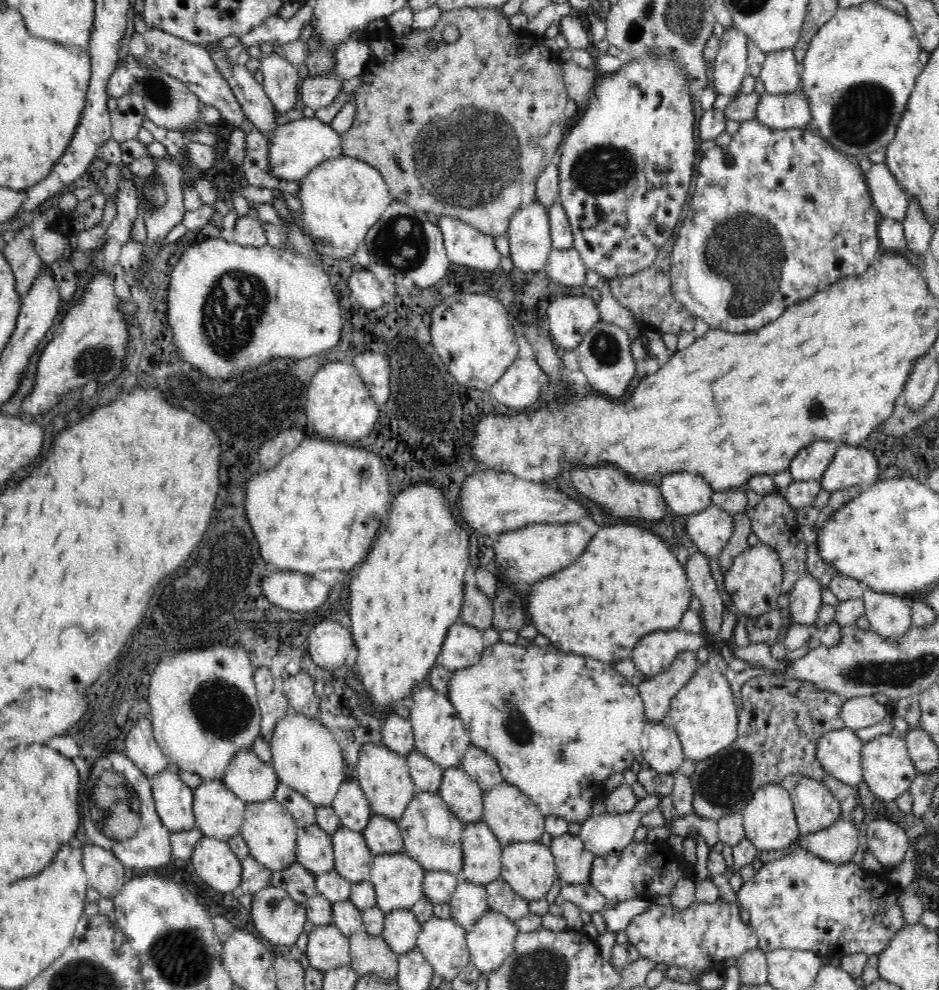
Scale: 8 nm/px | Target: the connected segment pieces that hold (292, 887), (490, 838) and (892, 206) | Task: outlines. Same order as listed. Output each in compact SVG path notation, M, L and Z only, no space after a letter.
M298 862L290 865L289 868L273 874L271 885L286 890L294 901L304 905L310 898L319 895L316 877Z
M483 820L466 824L461 840L464 869L460 879L486 886L501 878L503 845Z
M886 163L872 164L866 171L865 179L880 218L896 219L902 223L908 210L909 196Z

